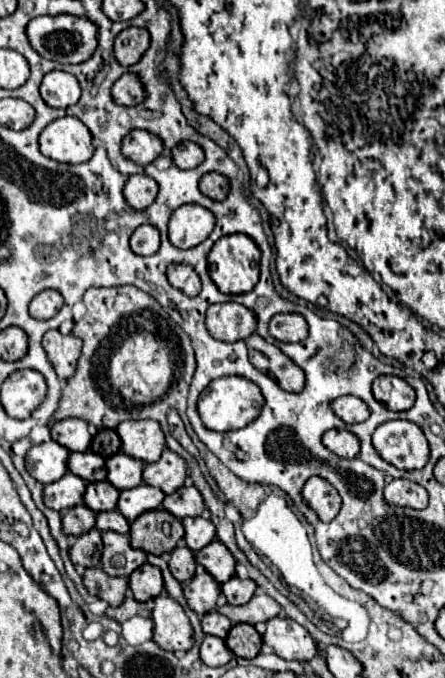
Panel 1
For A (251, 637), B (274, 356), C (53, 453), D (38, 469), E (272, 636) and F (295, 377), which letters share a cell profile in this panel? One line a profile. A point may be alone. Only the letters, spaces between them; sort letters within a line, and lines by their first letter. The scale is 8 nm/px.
A
B F
C D
E

